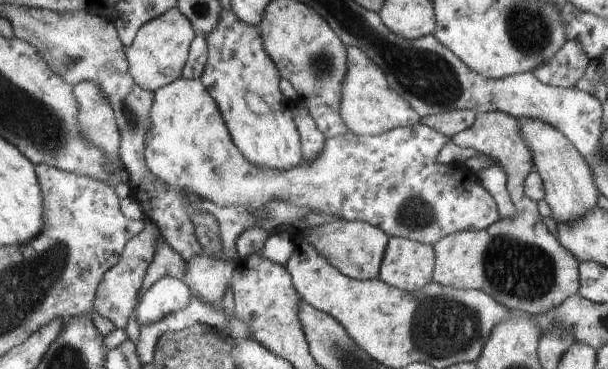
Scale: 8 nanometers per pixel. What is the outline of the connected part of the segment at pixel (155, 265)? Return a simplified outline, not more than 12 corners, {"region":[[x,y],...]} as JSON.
{"region":[[163,237],[143,279],[143,295],[163,277],[185,281],[188,264]]}

